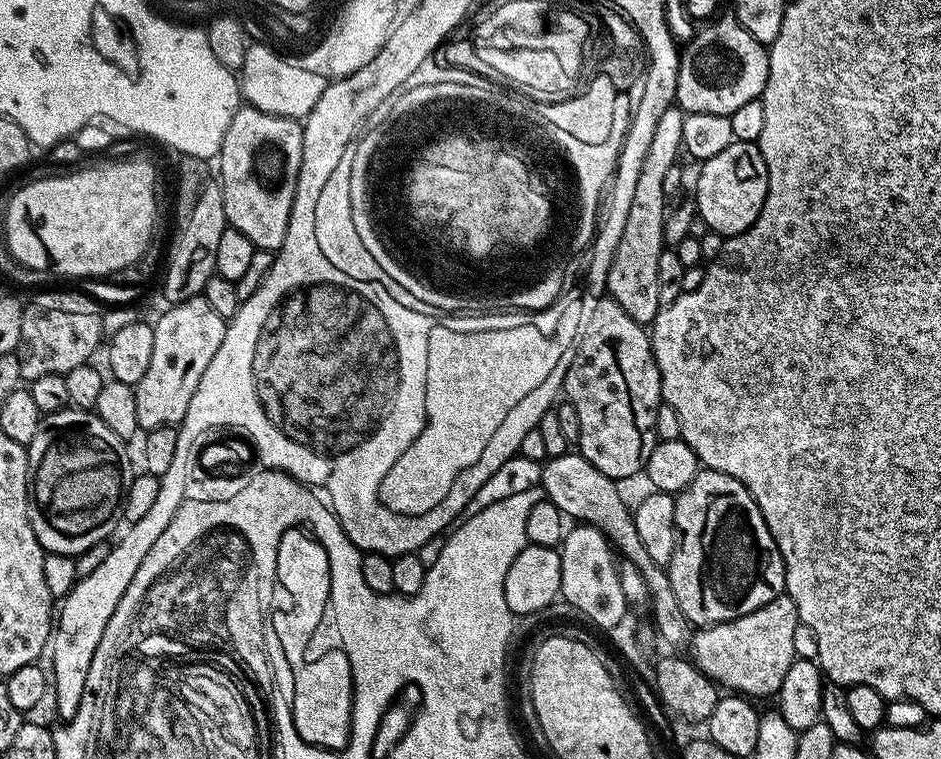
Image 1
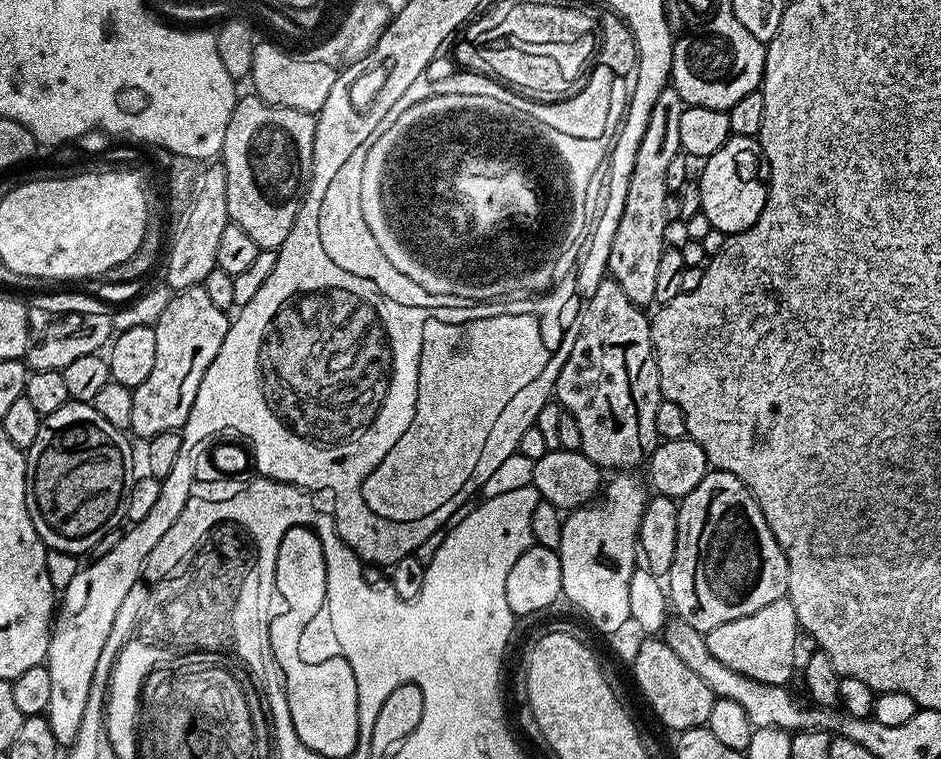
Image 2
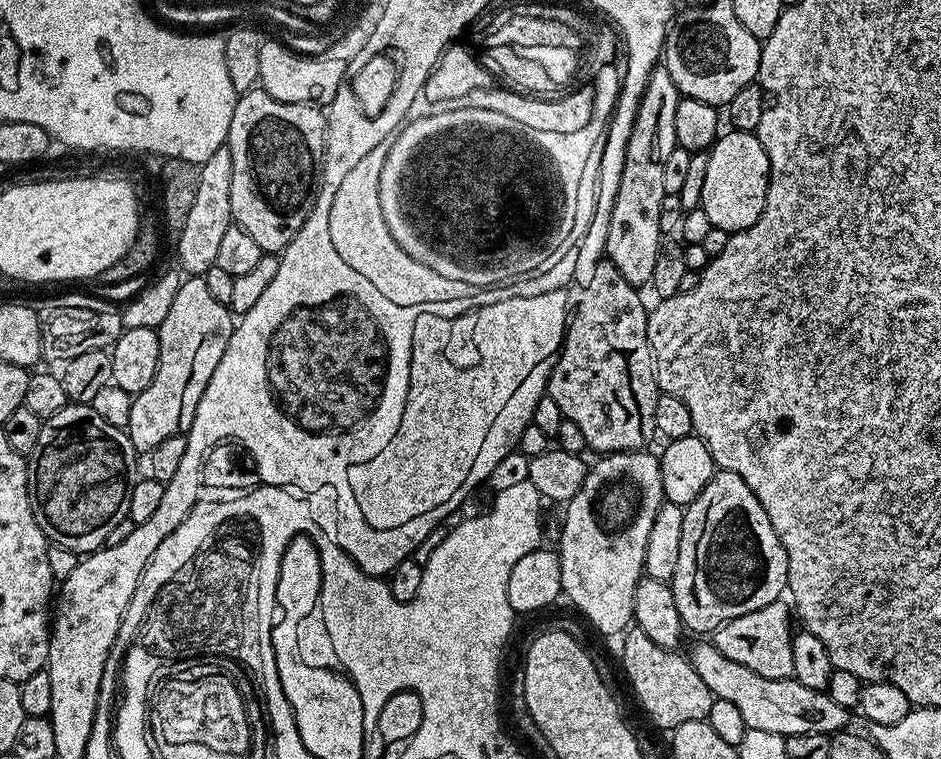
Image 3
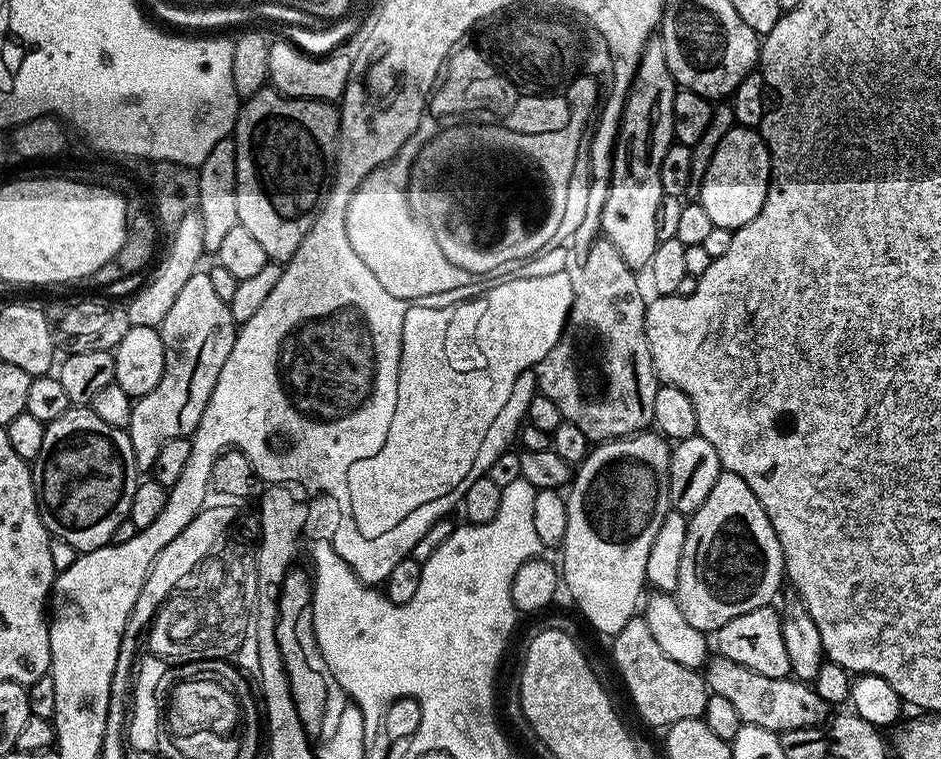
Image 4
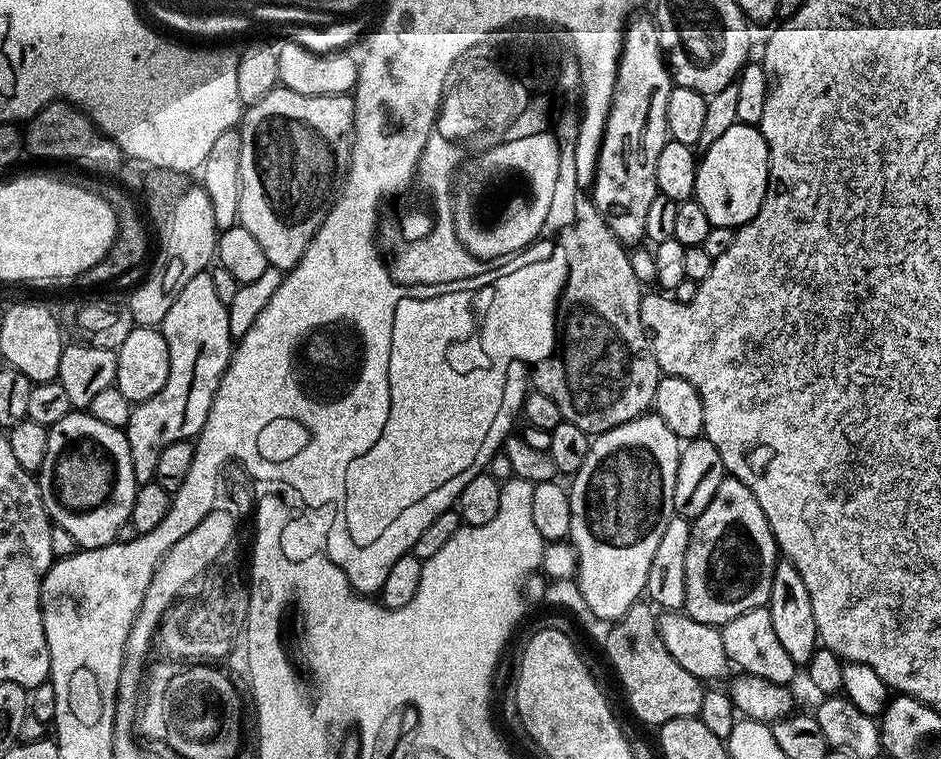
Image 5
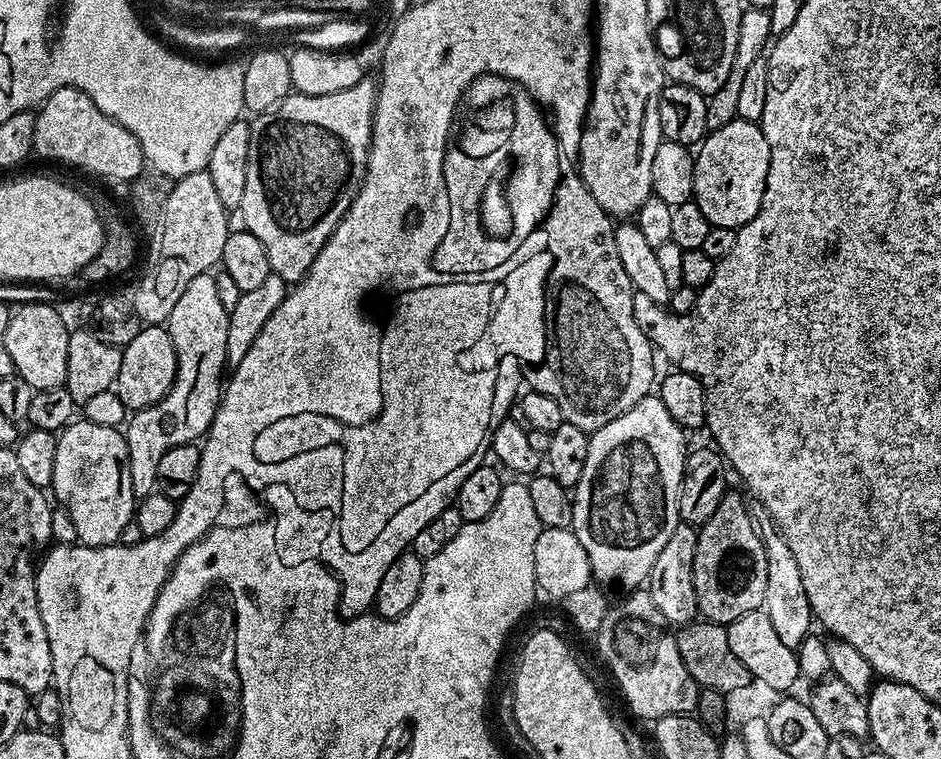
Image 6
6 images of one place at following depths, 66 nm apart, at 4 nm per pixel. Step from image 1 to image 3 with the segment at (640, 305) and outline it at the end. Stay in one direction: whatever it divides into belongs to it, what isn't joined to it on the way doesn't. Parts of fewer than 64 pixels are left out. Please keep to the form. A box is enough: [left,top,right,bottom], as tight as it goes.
[604,66,681,286]

